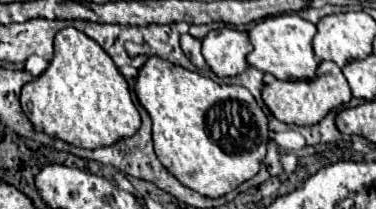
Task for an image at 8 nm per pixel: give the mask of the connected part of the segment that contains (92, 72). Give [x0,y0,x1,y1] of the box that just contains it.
[20,26,140,148]

